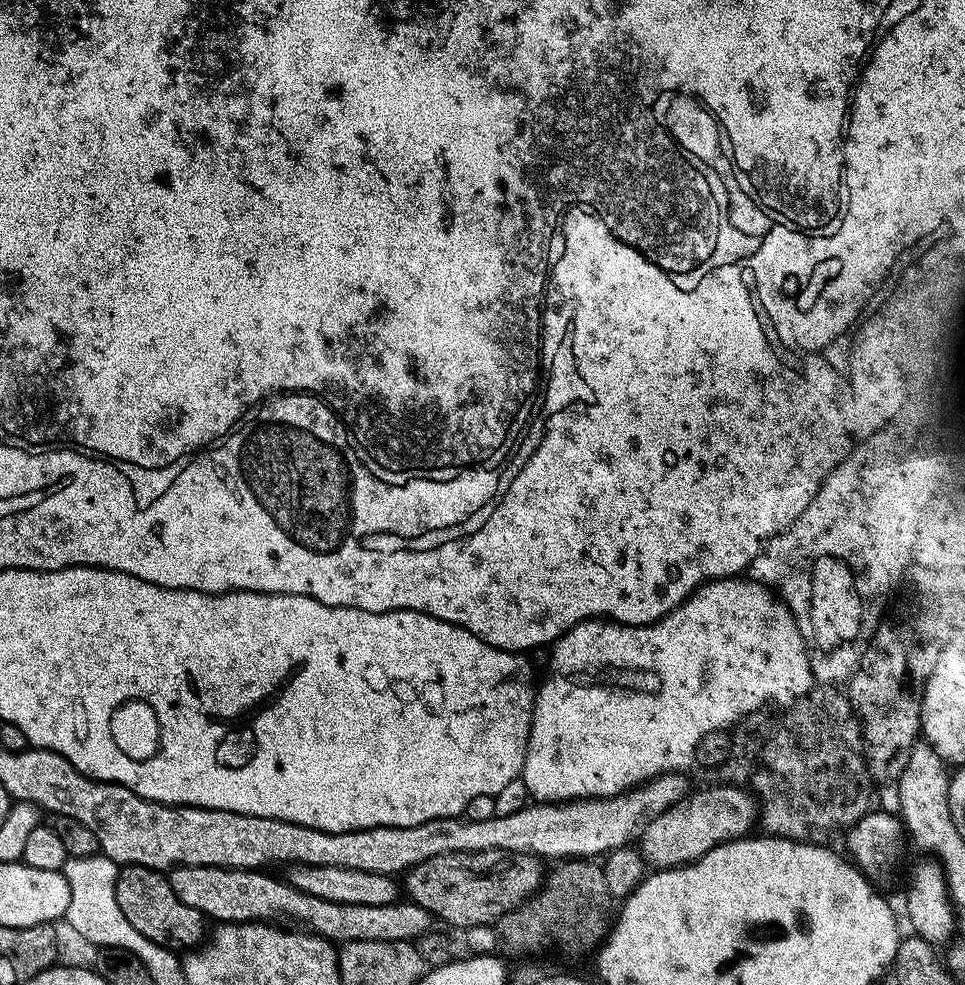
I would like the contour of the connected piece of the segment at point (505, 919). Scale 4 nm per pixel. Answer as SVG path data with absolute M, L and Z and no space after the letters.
M568 858L557 864L536 895L496 921L496 935L506 951L528 956L553 944L560 952L588 952L604 943L614 920L614 897L606 890L603 867L592 858Z

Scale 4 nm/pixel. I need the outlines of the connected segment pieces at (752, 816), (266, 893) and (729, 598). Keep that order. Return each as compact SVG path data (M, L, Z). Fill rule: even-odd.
M719 786L693 791L674 806L654 817L638 841L638 851L653 869L678 868L681 864L695 864L707 852L720 844L742 840L758 820L758 801L744 786Z
M180 866L167 873L178 902L194 906L212 922L226 924L258 924L287 922L323 936L337 945L346 942L409 942L416 941L433 927L434 917L422 906L397 902L386 906L358 906L350 902L326 902L314 898L283 879L275 880L264 870L223 868L222 866Z
M725 578L709 580L700 585L691 596L686 597L670 614L653 624L632 628L629 624L617 624L607 618L593 618L574 625L570 631L551 645L552 657L548 660L548 677L539 681L536 705L532 707L530 738L524 755L522 784L528 787L531 799L536 802L567 802L569 800L591 800L601 796L618 796L648 783L655 776L667 772L684 772L693 767L698 741L710 730L728 730L746 713L763 709L773 700L783 706L792 705L814 687L812 667L808 662L808 651L804 639L796 626L792 612L779 599L773 589L766 588L750 578Z

